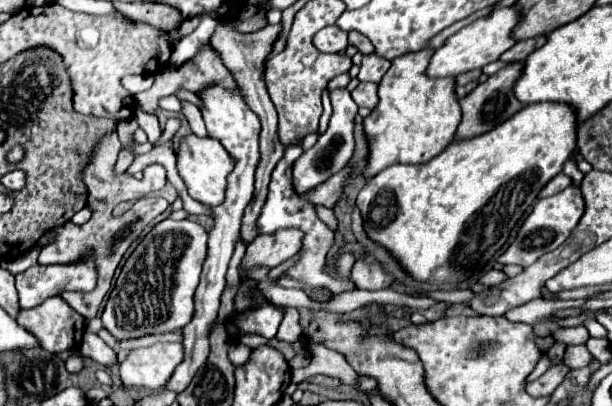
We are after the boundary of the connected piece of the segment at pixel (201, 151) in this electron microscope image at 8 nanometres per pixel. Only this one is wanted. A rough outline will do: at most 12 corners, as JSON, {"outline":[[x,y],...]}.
{"outline":[[186,136],[178,174],[204,206],[224,200],[232,156],[214,138]]}

